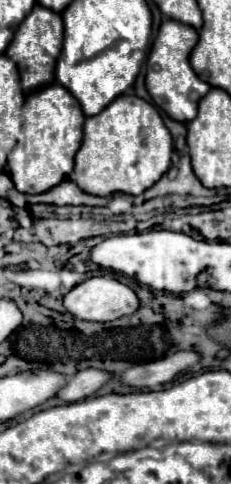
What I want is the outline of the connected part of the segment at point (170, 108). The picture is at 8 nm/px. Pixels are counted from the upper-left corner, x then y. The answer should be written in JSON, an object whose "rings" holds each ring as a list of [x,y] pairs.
{"rings":[[[165,19],[159,27],[159,35],[153,41],[153,47],[147,59],[145,85],[147,85],[149,95],[153,97],[157,107],[161,107],[171,119],[181,121],[181,123],[189,123],[197,115],[197,105],[201,97],[205,97],[205,93],[211,89],[205,81],[201,81],[193,73],[189,65],[189,53],[195,47],[197,39],[199,35],[191,25],[185,25],[175,19]]]}

